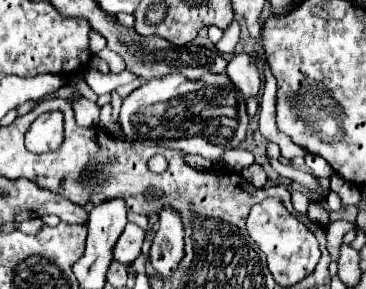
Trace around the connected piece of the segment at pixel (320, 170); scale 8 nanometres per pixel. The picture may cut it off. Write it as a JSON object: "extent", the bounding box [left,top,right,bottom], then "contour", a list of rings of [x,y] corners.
{"extent":[305,153,333,179],"contour":[[[307,153],[305,155],[305,163],[311,169],[311,173],[315,177],[319,177],[319,179],[329,179],[329,175],[333,175],[333,167],[323,157],[317,157],[317,155]]]}

